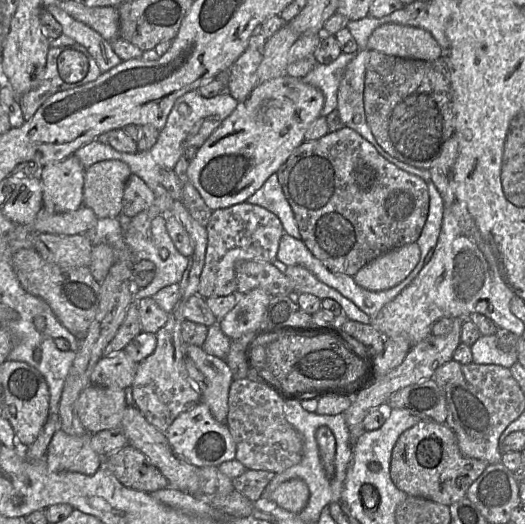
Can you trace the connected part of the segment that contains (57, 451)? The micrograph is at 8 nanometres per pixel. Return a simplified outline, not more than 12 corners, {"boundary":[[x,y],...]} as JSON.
{"boundary":[[58,429],[45,462],[53,472],[94,475],[104,458],[91,435]]}

